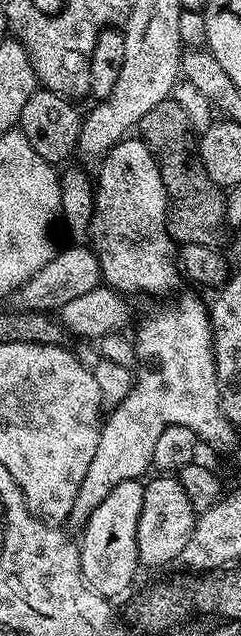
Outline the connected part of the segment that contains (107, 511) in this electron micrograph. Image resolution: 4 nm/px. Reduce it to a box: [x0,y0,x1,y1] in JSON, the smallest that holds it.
[78,480,144,599]

